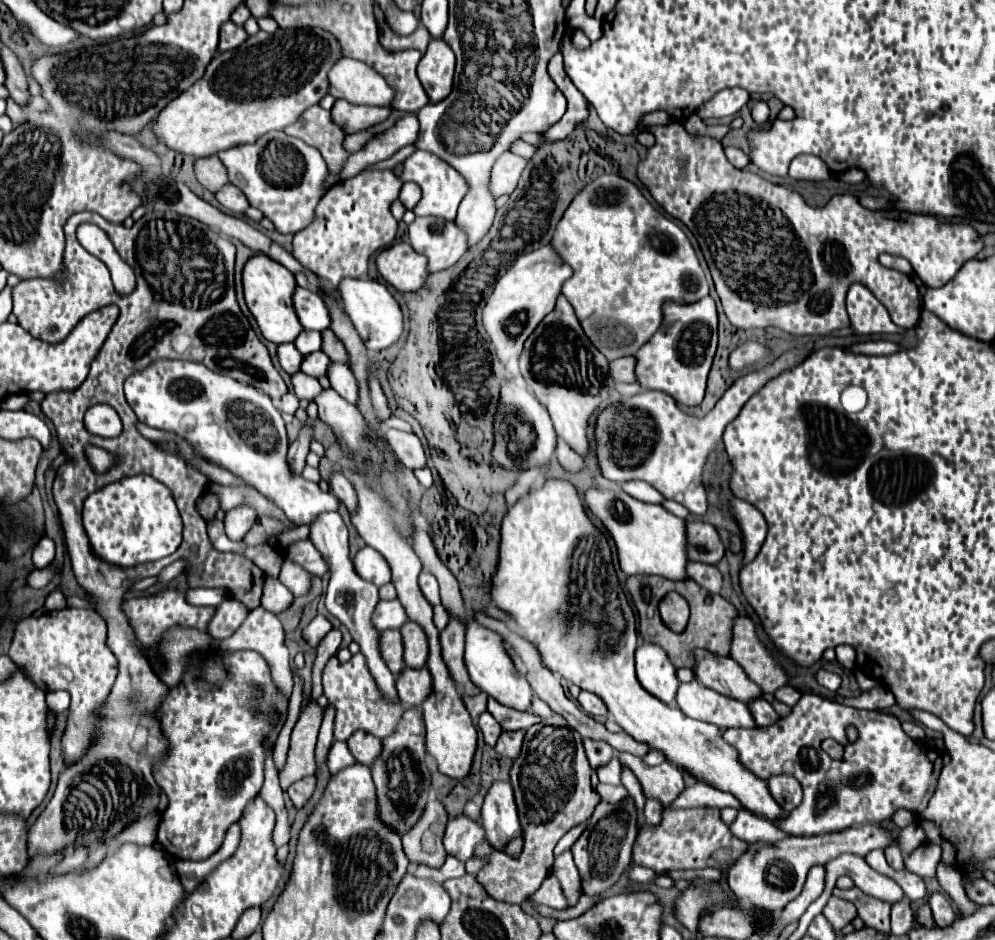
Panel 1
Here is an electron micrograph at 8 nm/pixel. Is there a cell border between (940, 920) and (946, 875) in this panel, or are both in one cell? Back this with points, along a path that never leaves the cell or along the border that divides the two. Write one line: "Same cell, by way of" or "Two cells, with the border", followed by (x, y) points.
Two cells, with the border (944, 893), (944, 895), (947, 895), (948, 899), (951, 899), (952, 903), (954, 903), (954, 907), (958, 911), (959, 918)

